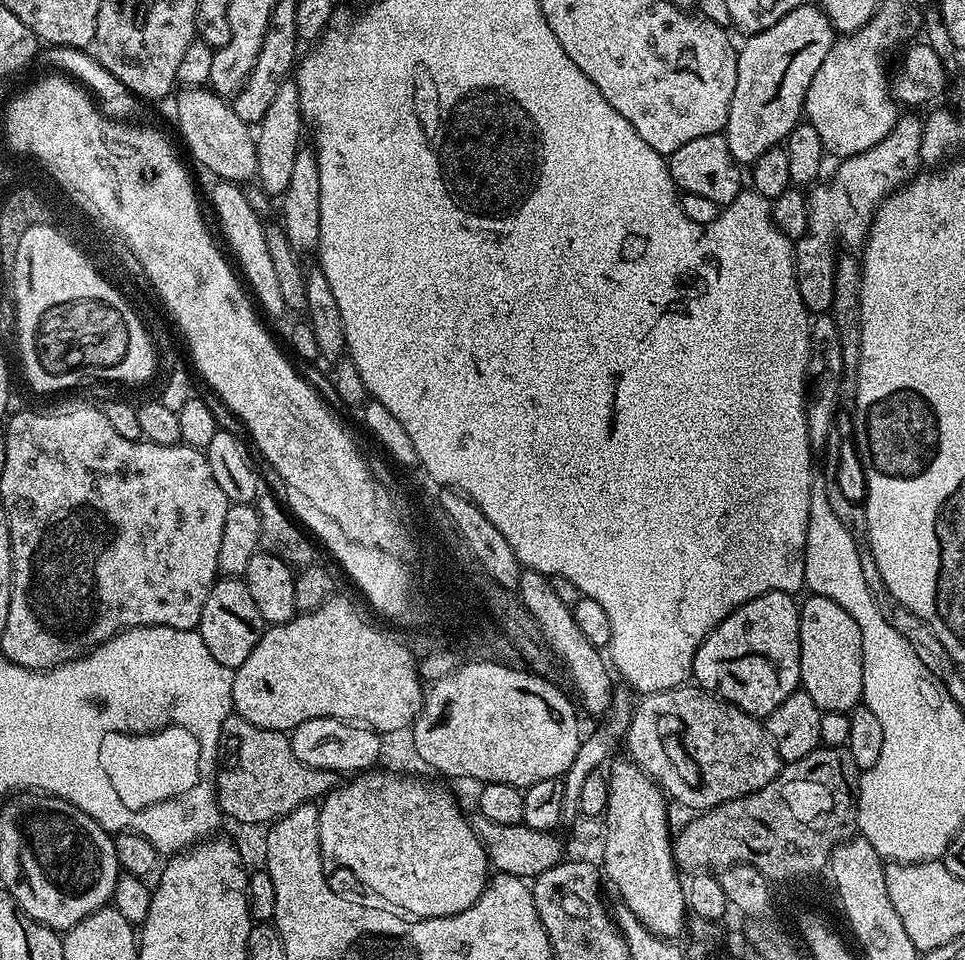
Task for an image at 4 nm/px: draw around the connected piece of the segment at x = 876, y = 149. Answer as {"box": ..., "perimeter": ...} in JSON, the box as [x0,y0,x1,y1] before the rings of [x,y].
{"box":[794,115,923,314],"perimeter":[[[901,115],[878,146],[870,146],[870,150],[862,154],[843,157],[828,184],[817,183],[807,193],[808,225],[802,238],[795,241],[794,255],[798,290],[809,313],[824,314],[831,309],[828,307],[832,304],[832,275],[836,272],[836,247],[840,244],[840,236],[844,236],[848,244],[863,245],[880,203],[921,171],[923,134],[921,117]]]}

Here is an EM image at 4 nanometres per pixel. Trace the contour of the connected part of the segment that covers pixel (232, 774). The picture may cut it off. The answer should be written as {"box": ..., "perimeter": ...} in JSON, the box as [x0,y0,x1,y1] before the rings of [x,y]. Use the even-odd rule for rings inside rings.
{"box":[216,715,341,825],"perimeter":[[[229,715],[222,723],[219,767],[216,769],[216,803],[225,817],[240,824],[271,825],[290,810],[324,799],[341,783],[341,773],[318,770],[298,762],[289,737],[254,726],[244,716]]]}

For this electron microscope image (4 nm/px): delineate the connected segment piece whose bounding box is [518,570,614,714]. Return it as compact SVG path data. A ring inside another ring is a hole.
M521 571L518 597L525 610L530 612L540 627L543 643L550 649L551 655L560 662L566 676L568 674L572 679L572 684L576 687L576 692L580 695L585 710L600 712L599 714L607 713L612 704L614 691L613 673L610 671L609 661L602 655L601 649L586 642L582 630L578 630L578 622L574 622L574 614L570 605L562 602L562 598L558 598L558 594L554 594L551 579L541 572Z

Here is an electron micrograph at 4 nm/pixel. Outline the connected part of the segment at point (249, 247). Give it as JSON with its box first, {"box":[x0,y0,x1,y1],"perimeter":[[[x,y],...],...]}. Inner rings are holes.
{"box":[212,182,285,316],"perimeter":[[[216,182],[212,188],[212,208],[216,211],[217,218],[220,219],[220,232],[224,235],[225,242],[228,243],[227,251],[230,256],[230,251],[232,251],[231,259],[234,261],[243,283],[247,285],[250,292],[250,287],[252,287],[251,295],[254,297],[255,303],[261,309],[264,307],[272,316],[285,315],[282,289],[278,287],[278,274],[274,271],[274,262],[270,258],[270,250],[266,246],[265,221],[260,220],[255,206],[248,201],[247,194],[240,188],[243,187],[236,182]]]}

